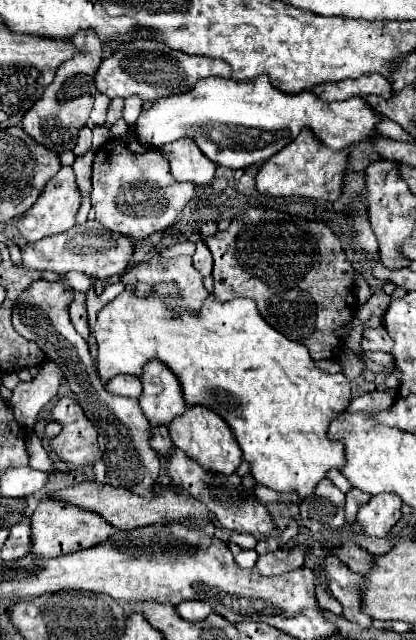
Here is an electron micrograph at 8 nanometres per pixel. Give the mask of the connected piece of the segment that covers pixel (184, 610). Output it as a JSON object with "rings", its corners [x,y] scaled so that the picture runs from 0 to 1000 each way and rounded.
{"rings":[[[452,938],[452,941],[428,944],[428,959],[433,959],[438,966],[457,969],[457,972],[486,969],[486,966],[495,966],[505,956],[510,956],[510,950],[505,950],[495,941],[486,941],[486,938],[476,938],[476,941],[471,941],[471,938]]]}

